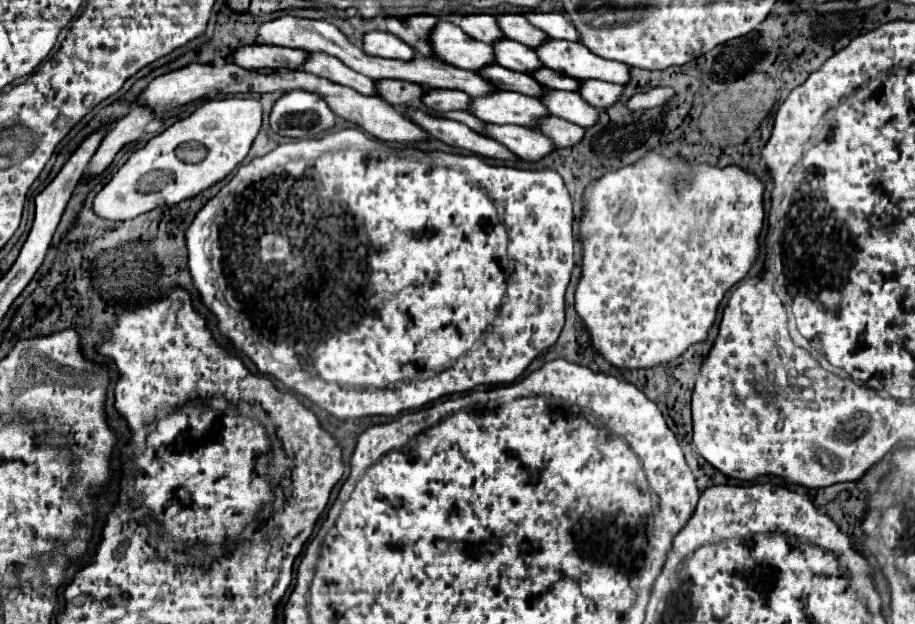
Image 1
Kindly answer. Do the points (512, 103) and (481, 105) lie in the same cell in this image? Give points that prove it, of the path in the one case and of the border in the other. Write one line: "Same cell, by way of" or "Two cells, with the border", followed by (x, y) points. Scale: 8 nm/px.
Same cell, by way of (496, 100)

